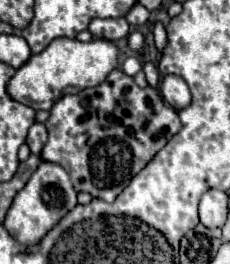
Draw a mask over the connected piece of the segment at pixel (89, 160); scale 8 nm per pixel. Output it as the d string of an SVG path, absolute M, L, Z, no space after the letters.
M118 68L112 70L100 86L86 88L74 96L62 96L52 106L46 128L48 142L40 158L60 164L70 174L78 192L114 202L182 124L178 112L164 104L156 88L138 88L134 78Z

